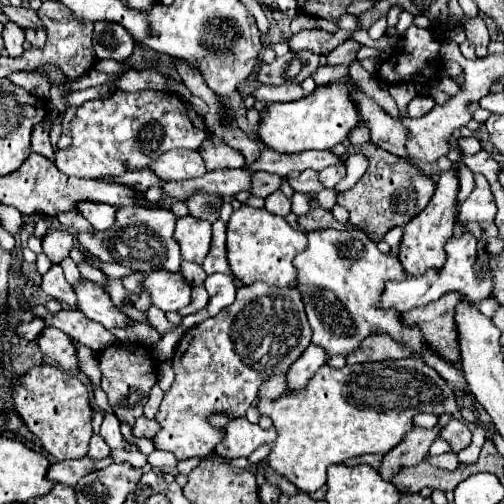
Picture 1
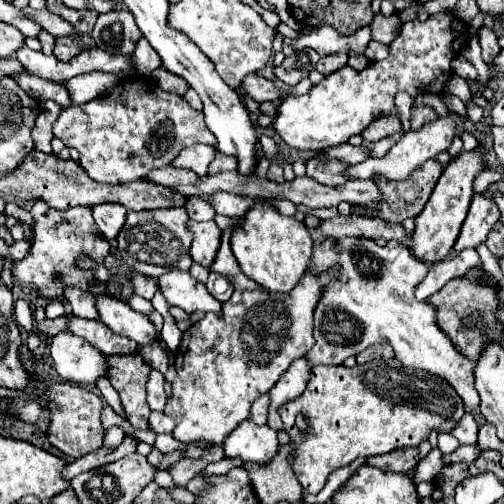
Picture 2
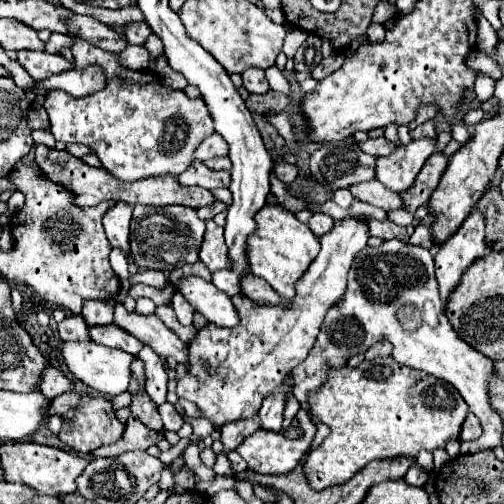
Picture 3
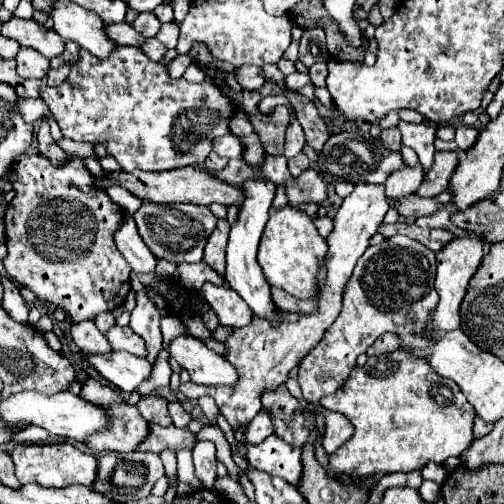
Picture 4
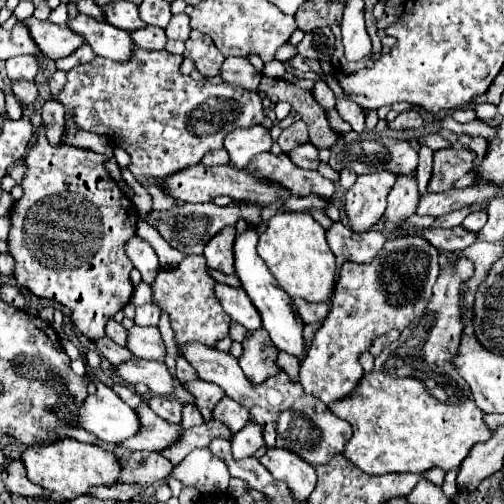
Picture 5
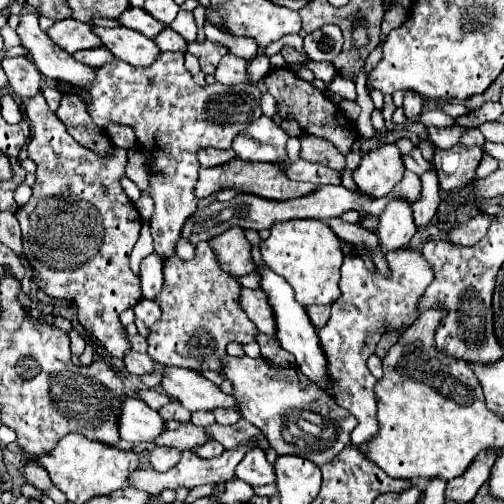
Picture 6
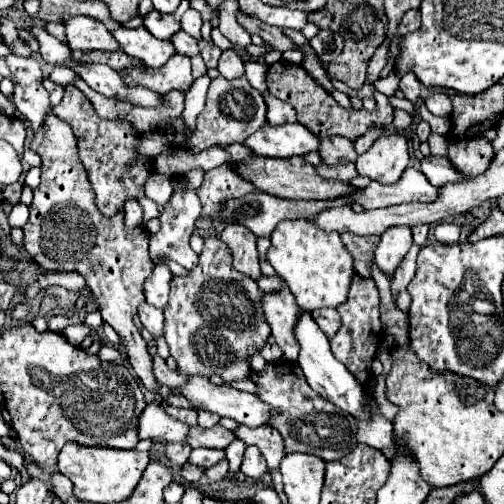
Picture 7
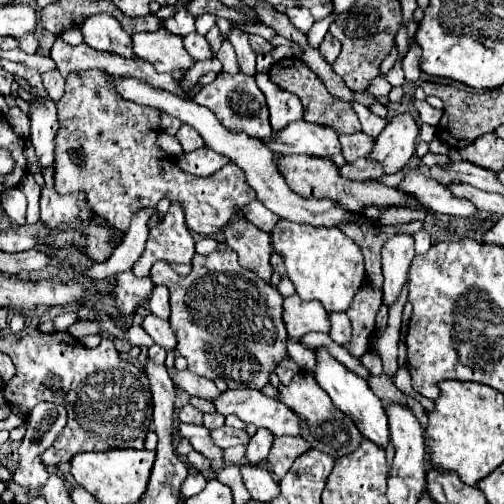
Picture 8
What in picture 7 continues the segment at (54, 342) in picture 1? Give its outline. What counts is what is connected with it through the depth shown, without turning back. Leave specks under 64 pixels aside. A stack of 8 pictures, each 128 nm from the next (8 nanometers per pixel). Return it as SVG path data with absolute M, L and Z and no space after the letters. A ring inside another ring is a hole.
M198 374L188 376L178 390L196 410L208 410L252 428L268 424L268 406L250 392L238 392L228 384L216 386Z

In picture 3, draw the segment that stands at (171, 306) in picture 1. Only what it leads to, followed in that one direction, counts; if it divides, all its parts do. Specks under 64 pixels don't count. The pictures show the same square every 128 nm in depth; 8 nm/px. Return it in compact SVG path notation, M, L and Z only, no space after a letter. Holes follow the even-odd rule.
M184 276L172 286L184 296L194 312L200 312L208 322L224 328L234 328L238 324L240 318L236 316L236 308L232 308L232 300L224 296L224 292L212 288L212 282L198 276Z

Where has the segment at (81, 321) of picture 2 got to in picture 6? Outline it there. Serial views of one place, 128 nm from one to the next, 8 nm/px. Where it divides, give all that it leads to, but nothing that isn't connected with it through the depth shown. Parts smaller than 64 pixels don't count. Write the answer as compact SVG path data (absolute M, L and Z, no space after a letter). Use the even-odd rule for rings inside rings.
M208 242L196 246L192 260L184 262L176 256L164 258L164 286L154 298L162 308L162 318L150 326L148 356L164 366L182 366L194 370L220 372L220 356L226 356L228 342L254 342L256 330L240 306L236 306L236 292L240 284L216 264Z

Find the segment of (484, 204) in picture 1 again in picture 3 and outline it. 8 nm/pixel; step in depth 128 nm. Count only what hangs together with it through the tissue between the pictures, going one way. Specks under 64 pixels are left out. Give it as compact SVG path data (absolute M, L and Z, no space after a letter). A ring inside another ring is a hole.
M474 210L458 228L458 232L452 234L450 240L444 242L434 256L436 280L440 288L440 298L444 302L448 300L448 292L452 292L452 288L456 288L456 284L460 282L464 268L482 258L486 250L488 246L484 240L484 214Z

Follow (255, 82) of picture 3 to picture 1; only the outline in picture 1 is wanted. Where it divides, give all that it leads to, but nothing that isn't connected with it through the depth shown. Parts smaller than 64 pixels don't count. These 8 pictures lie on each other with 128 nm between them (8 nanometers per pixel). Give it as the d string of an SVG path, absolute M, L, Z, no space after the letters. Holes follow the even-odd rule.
M300 84L296 86L260 86L254 92L256 100L264 100L268 104L272 102L294 102L304 96L304 90Z

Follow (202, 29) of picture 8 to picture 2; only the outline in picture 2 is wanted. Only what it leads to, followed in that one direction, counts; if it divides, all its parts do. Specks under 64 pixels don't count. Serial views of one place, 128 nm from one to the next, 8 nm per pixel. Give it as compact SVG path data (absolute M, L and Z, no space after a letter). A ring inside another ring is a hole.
M144 38L136 42L136 50L132 52L130 62L144 76L150 76L160 66L160 58L156 56L156 50Z

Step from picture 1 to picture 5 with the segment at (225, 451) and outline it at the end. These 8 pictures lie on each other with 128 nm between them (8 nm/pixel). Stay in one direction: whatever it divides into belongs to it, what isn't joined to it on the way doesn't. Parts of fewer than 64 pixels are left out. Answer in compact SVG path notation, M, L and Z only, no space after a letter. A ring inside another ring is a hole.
M268 448L266 454L258 460L270 470L276 480L288 484L296 500L308 500L312 488L316 488L314 468L294 452L288 452L286 448Z

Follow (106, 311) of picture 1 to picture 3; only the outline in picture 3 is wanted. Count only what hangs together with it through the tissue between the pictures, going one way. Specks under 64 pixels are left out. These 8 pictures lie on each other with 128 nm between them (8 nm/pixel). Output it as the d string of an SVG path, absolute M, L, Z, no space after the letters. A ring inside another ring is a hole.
M118 302L114 308L114 324L150 346L160 358L174 358L180 364L188 362L188 346L170 328L166 328L158 316L126 312L124 304Z

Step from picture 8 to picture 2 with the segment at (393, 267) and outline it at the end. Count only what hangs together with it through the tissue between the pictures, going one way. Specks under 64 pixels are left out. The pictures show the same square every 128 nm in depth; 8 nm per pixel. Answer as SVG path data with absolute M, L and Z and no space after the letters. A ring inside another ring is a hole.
M438 116L432 122L426 122L420 130L404 132L400 142L396 142L384 158L380 158L380 160L366 158L364 162L360 162L356 166L346 168L344 176L350 180L366 180L366 178L372 178L372 174L382 174L388 180L404 180L414 172L414 168L418 168L420 164L424 164L430 158L436 158L440 152L446 152L452 144L454 132L456 132L456 122L450 116Z

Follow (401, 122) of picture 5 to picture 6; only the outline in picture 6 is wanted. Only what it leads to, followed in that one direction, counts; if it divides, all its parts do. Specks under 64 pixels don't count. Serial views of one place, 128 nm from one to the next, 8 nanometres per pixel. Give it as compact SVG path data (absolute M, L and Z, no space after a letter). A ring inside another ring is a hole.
M404 92L404 116L408 118L408 122L420 122L422 114L422 98L416 96L414 92ZM426 126L426 130L428 130L428 136L430 136L430 140L432 140L432 144L436 148L452 148L452 146L456 146L460 136L462 136L462 132L464 132L462 126L456 126L452 130L436 128L436 126Z

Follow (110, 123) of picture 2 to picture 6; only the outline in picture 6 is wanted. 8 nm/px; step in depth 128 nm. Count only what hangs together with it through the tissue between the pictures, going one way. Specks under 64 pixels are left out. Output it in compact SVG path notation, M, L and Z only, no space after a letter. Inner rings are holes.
M162 52L152 62L152 66L130 66L124 64L122 60L112 60L96 68L96 78L92 84L80 88L90 92L90 102L86 104L86 110L98 128L106 130L110 122L134 128L138 150L146 156L146 166L150 170L150 198L154 200L150 230L154 238L154 250L164 258L174 256L174 242L180 240L180 228L184 226L184 220L192 212L196 212L196 204L198 204L198 200L194 198L196 176L200 170L196 158L198 150L208 146L230 148L234 136L262 116L260 110L262 92L256 86L244 86L244 84L224 86L220 82L214 82L212 86L198 86L194 84L192 74L184 68L182 52Z

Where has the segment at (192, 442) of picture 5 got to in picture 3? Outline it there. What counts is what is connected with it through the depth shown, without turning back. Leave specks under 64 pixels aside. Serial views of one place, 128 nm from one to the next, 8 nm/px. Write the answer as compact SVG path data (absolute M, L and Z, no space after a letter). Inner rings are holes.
M130 414L126 420L126 430L122 438L104 448L98 448L92 454L92 458L116 458L130 450L146 450L148 446L156 444L158 440L162 440L160 432L152 432L150 428L144 428L144 424L140 424L140 420L136 420L136 416Z

